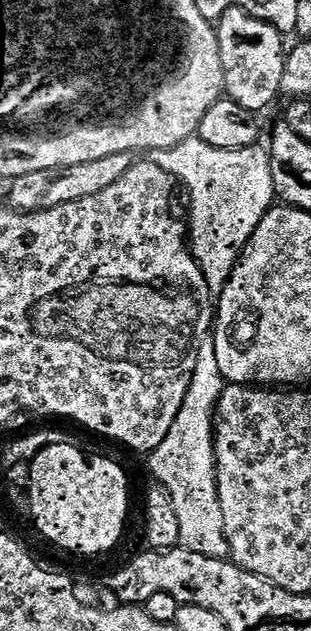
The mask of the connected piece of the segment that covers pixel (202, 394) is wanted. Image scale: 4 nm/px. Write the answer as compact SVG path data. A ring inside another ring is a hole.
M207 349L204 354L197 355L195 368L192 370L191 384L188 386L187 396L184 398L183 408L176 417L174 427L178 443L175 439L167 439L154 451L149 453L148 468L155 478L172 486L176 482L176 470L172 463L176 455L182 450L180 456L186 466L186 486L182 495L173 497L172 503L179 522L181 543L192 551L208 555L211 558L225 559L228 553L228 540L224 535L223 515L221 502L216 496L216 458L214 418L217 399L224 390L225 382L218 372L217 357L212 349Z

